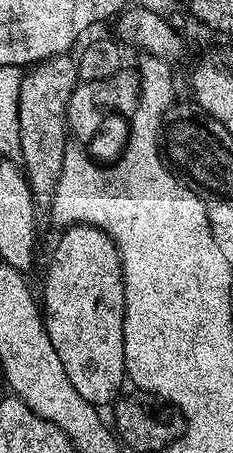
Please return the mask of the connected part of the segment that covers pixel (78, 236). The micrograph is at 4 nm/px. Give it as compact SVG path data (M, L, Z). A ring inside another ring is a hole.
M68 226L61 231L58 238L58 247L54 250L54 255L50 258L50 267L46 270L46 283L42 286L42 296L40 292L40 306L44 311L44 321L46 331L64 364L64 372L68 372L68 380L72 380L72 388L84 396L84 400L91 402L96 408L109 407L111 403L119 397L122 382L127 381L126 365L124 364L124 328L122 327L122 317L124 316L124 280L122 279L122 258L118 255L116 244L102 231L95 226Z

